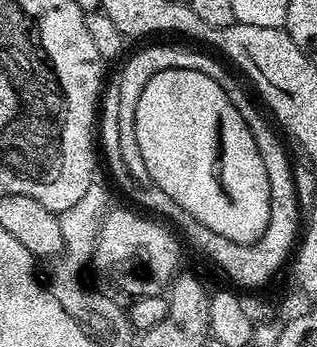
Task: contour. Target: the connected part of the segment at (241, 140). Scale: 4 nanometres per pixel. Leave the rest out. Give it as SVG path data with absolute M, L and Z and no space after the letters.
M172 68L155 74L155 78L151 78L147 86L143 86L143 94L139 94L139 106L135 106L135 138L139 142L139 154L143 158L143 166L147 166L149 184L157 184L162 197L166 196L167 199L174 200L180 211L191 214L191 218L203 222L207 230L215 230L215 234L240 244L255 244L267 230L267 222L271 218L271 206L269 205L271 186L267 178L267 166L263 166L263 158L259 158L259 150L255 146L255 138L247 122L239 114L239 110L235 110L231 98L227 98L223 86L219 86L215 78L207 78L207 74L199 74L199 70L183 70L182 68Z

